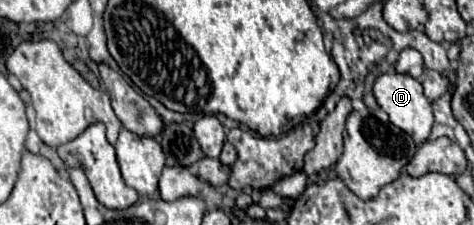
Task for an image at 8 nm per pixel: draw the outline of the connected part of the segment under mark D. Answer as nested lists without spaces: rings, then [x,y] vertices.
[[[385,73],[381,77],[375,79],[373,83],[373,93],[377,97],[377,103],[381,105],[381,109],[389,115],[389,121],[403,129],[405,133],[409,133],[413,137],[415,143],[423,143],[429,139],[431,127],[435,123],[433,117],[433,107],[431,101],[423,95],[423,87],[417,79],[413,79],[411,75],[399,75],[399,73]]]

